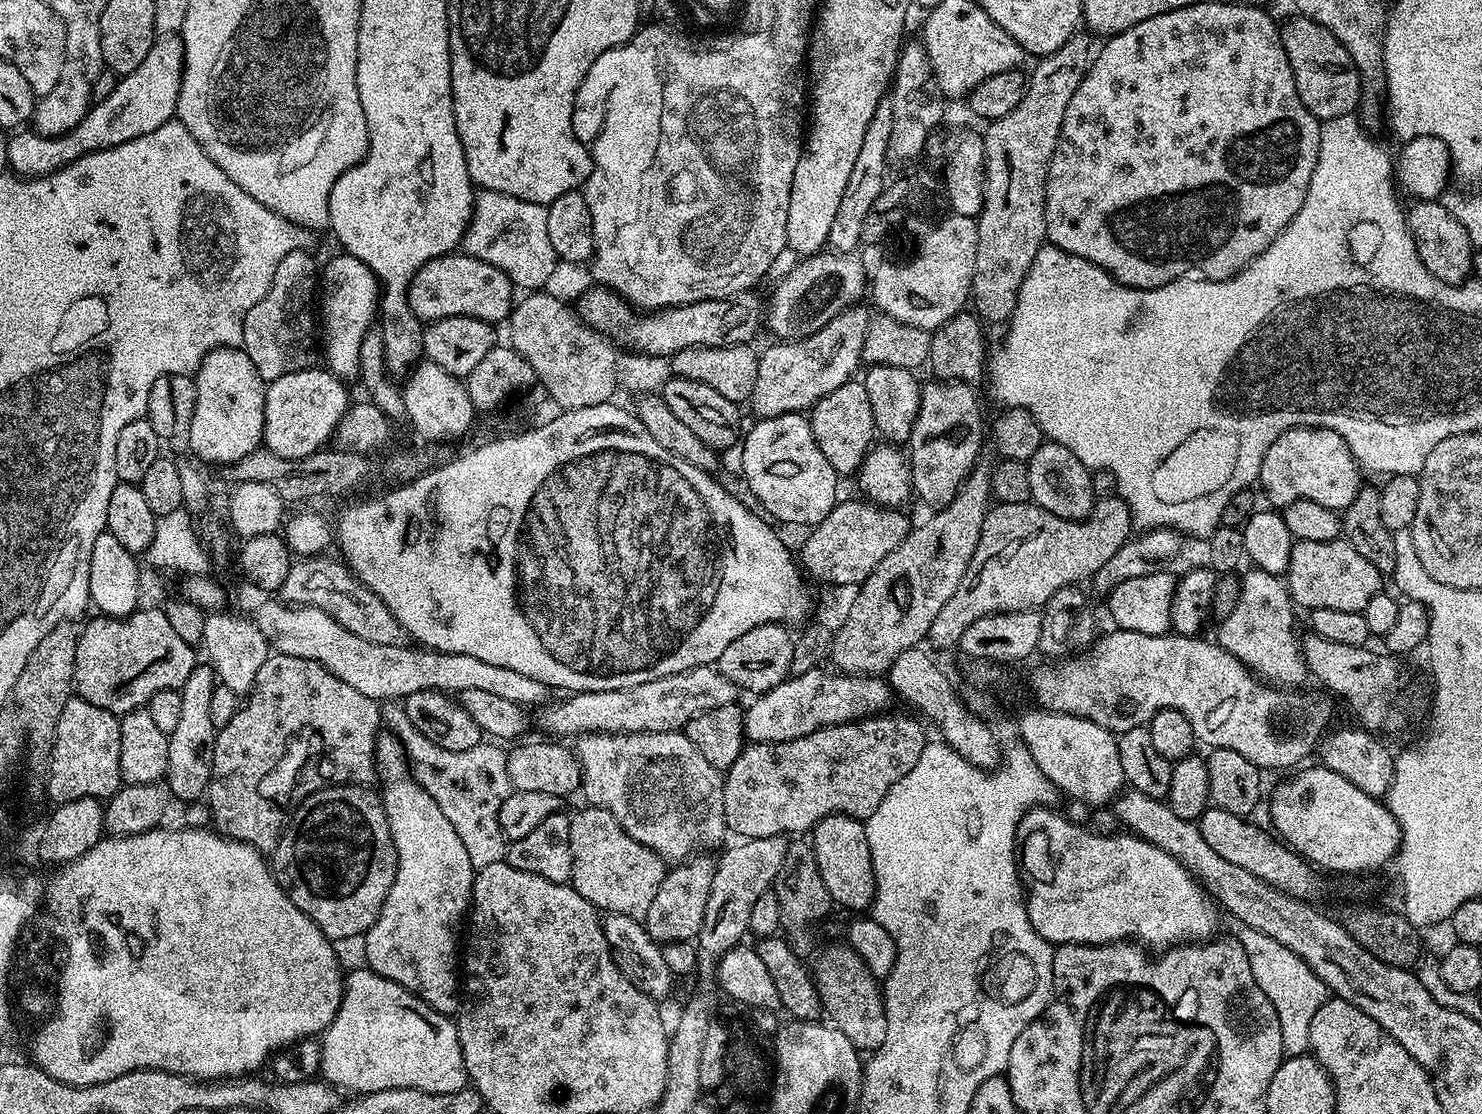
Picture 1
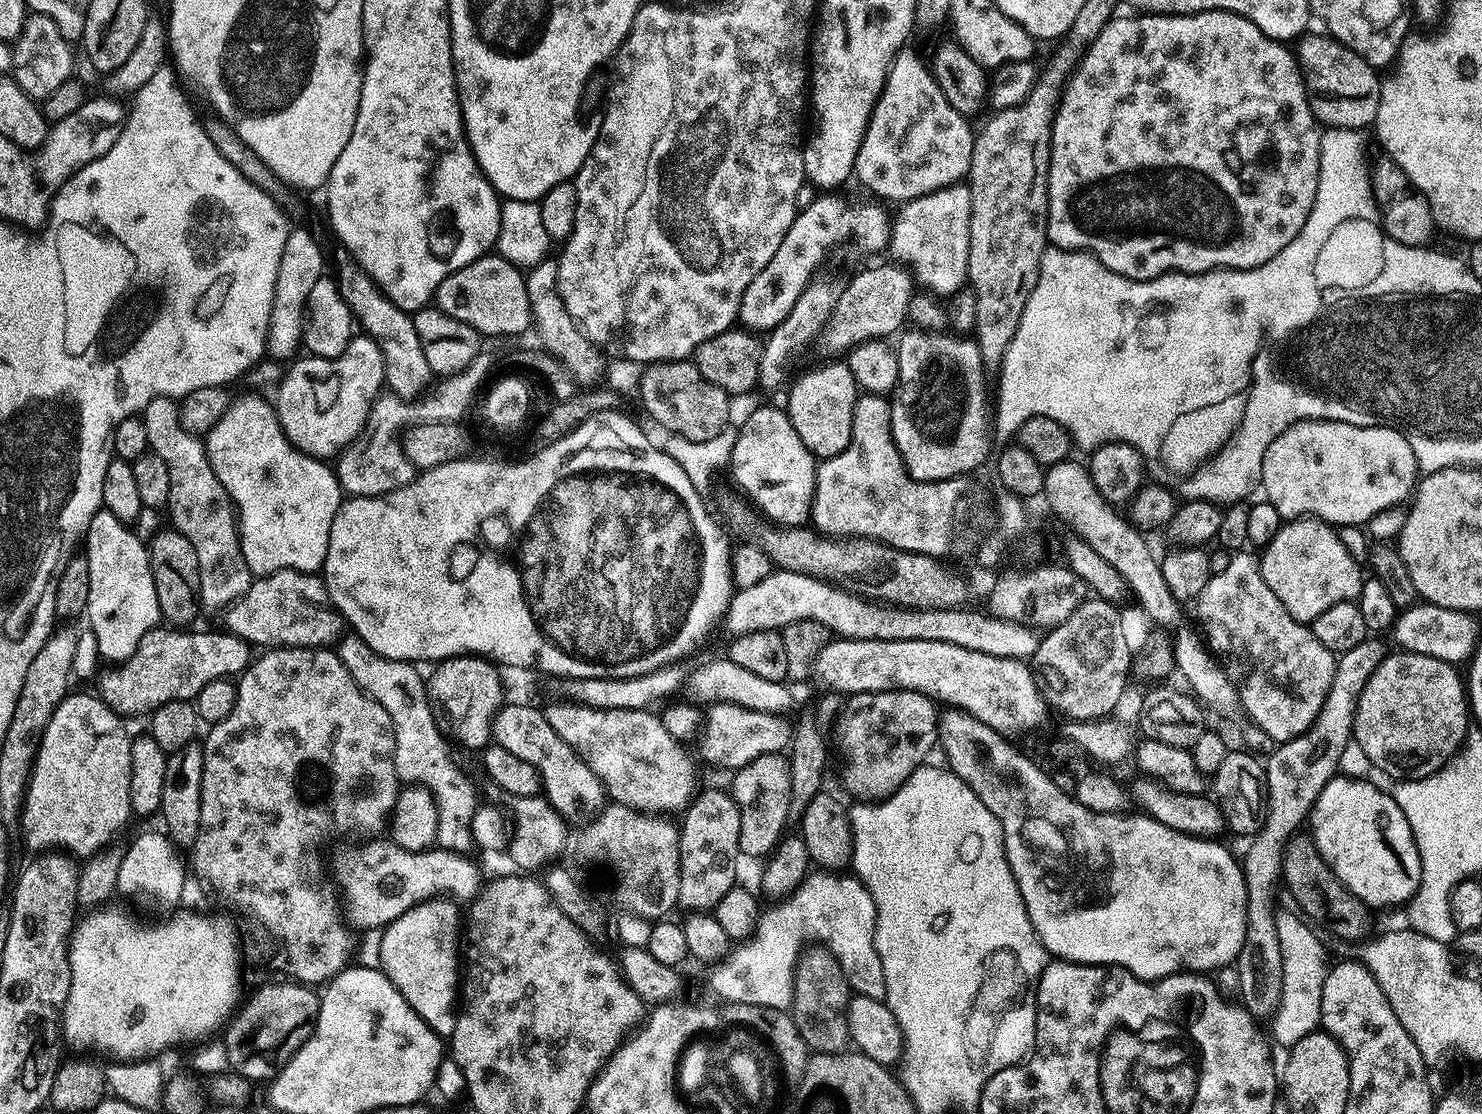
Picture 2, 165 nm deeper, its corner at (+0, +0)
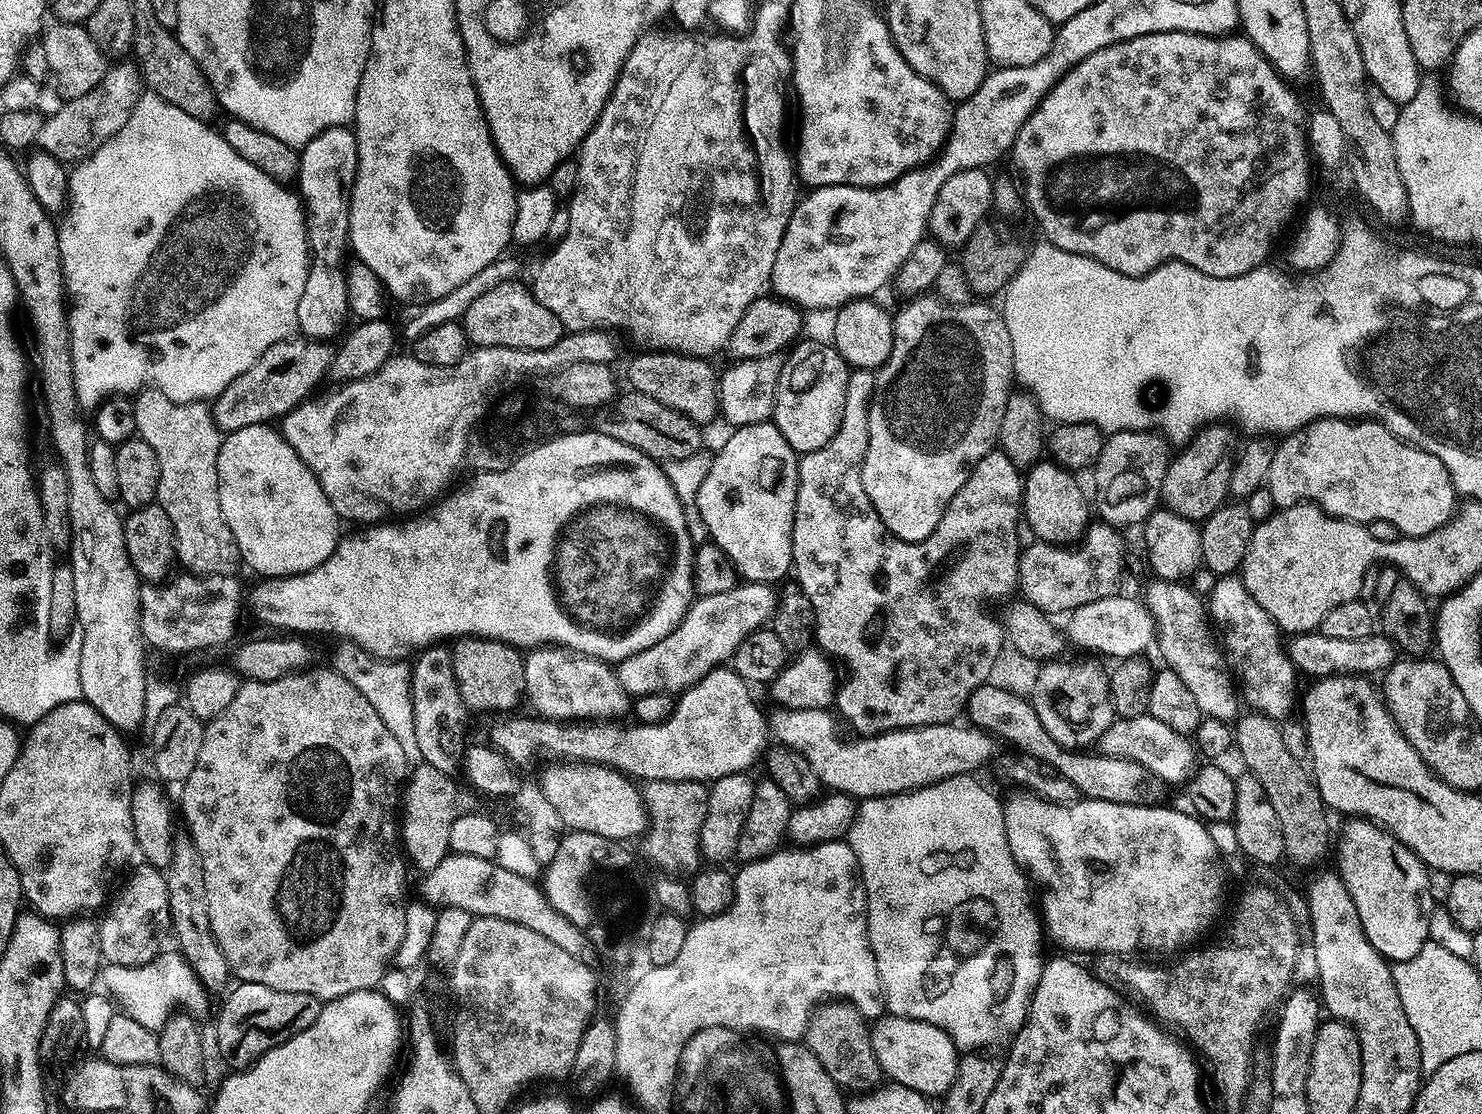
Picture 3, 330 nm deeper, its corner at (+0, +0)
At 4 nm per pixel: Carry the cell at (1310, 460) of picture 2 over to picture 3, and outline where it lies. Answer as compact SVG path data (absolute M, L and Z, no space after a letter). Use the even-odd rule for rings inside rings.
M1316 420L1297 432L1287 433L1274 449L1266 487L1280 510L1308 501L1339 520L1353 520L1355 524L1365 526L1375 520L1394 522L1401 536L1425 536L1441 528L1458 507L1458 493L1446 466L1442 466L1434 454L1399 440L1391 430L1375 420Z

